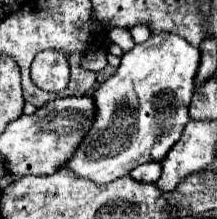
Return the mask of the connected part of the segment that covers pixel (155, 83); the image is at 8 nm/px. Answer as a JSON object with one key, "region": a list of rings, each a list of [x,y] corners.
{"region":[[[172,33],[152,35],[146,43],[134,45],[134,49],[122,57],[118,71],[94,91],[94,123],[86,133],[86,139],[82,139],[82,143],[78,145],[78,151],[72,155],[72,159],[64,163],[64,167],[78,177],[94,181],[98,187],[106,187],[108,183],[128,175],[134,167],[142,163],[162,161],[190,121],[188,105],[194,93],[194,75],[198,65],[200,51]]]}

